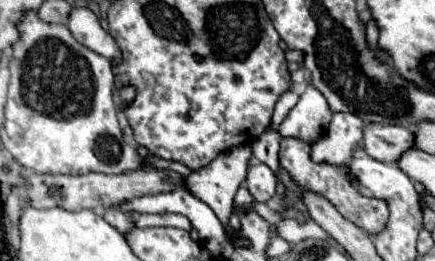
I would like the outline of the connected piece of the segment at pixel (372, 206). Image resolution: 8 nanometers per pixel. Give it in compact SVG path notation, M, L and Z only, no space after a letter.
M283 138L281 150L279 150L279 166L289 172L293 182L303 192L315 192L315 194L327 198L339 210L339 214L343 214L343 218L357 224L369 236L377 236L379 232L383 232L387 226L387 216L389 216L387 200L363 194L359 180L355 178L349 164L335 166L335 164L327 164L327 162L319 162L319 164L313 162L311 160L311 146L313 146L313 142L303 142L299 138Z

